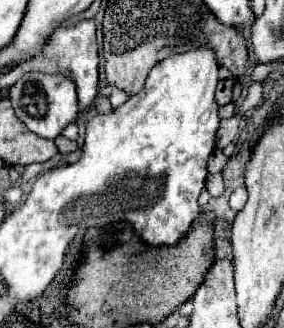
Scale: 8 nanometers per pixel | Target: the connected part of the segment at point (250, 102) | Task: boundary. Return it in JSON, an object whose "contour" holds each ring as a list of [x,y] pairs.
{"contour":[[[254,81],[254,83],[248,87],[248,95],[246,95],[240,111],[246,113],[246,111],[254,109],[260,101],[262,101],[262,83],[260,83],[260,81]]]}

